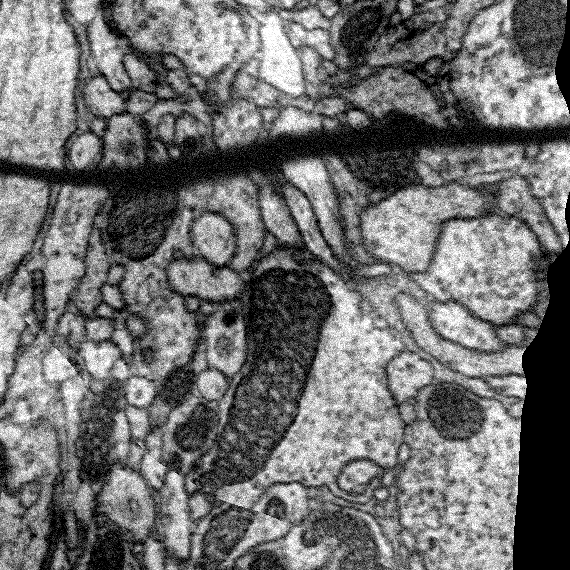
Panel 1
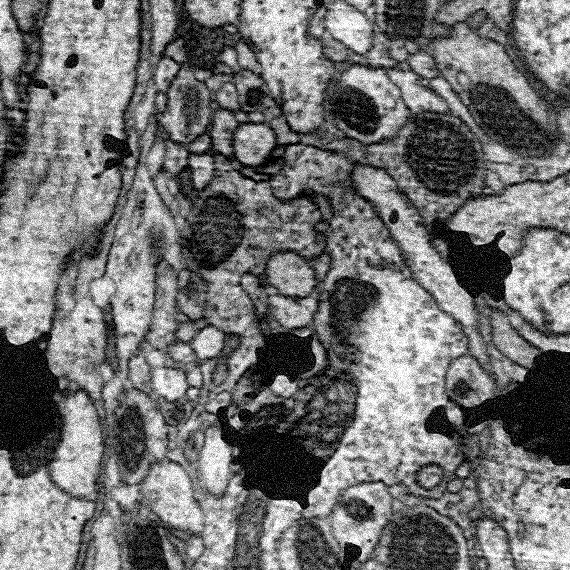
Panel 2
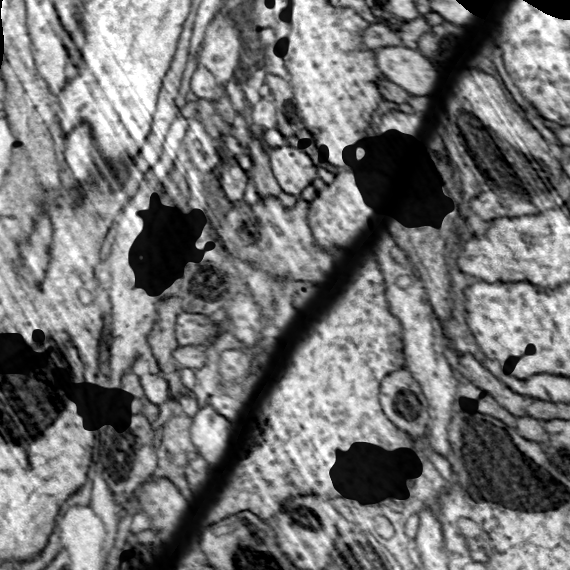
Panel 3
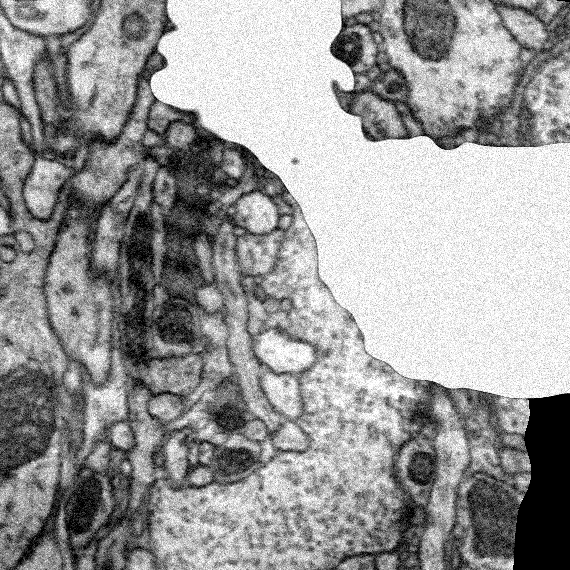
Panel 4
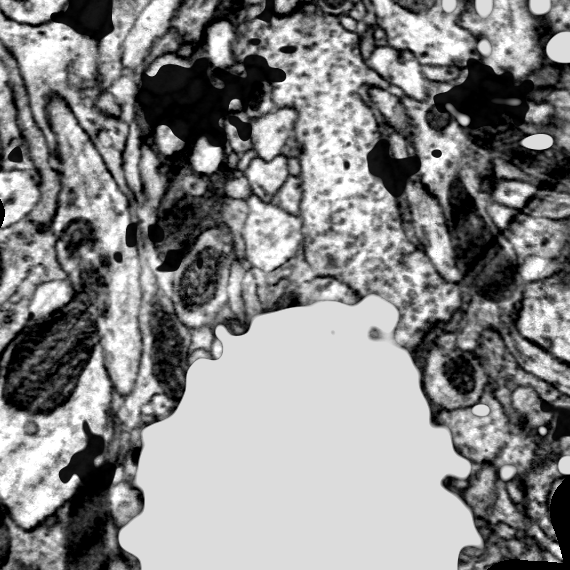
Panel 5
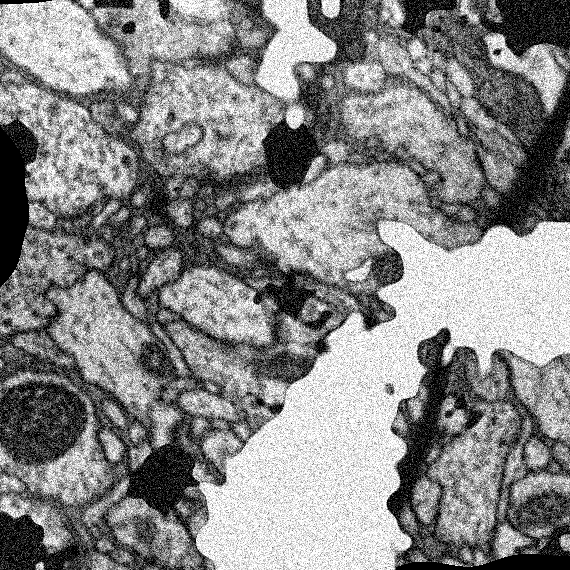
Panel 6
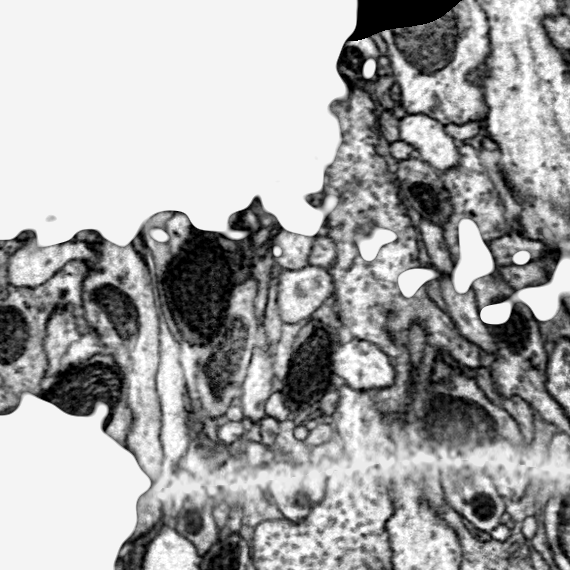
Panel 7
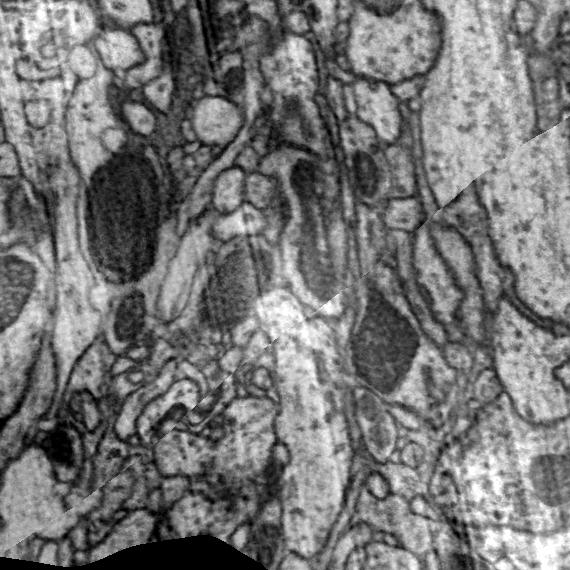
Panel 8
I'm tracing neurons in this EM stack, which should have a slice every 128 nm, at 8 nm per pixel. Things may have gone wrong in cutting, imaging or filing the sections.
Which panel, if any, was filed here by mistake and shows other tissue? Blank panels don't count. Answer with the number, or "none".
6

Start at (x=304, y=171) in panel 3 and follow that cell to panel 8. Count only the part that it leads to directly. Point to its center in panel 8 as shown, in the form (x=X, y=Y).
(x=228, y=196)

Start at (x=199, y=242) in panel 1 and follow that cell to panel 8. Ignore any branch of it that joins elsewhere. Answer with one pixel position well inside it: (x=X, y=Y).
(x=283, y=317)

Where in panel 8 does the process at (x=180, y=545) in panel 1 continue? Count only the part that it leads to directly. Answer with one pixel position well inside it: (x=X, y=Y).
(x=193, y=249)

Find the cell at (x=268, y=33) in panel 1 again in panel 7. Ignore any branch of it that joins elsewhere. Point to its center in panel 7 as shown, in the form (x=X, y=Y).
(x=438, y=150)

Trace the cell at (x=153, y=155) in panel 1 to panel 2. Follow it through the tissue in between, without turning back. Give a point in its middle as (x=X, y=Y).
(x=225, y=124)

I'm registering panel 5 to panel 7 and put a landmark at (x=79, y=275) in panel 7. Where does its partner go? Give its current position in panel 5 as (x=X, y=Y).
(x=56, y=210)

